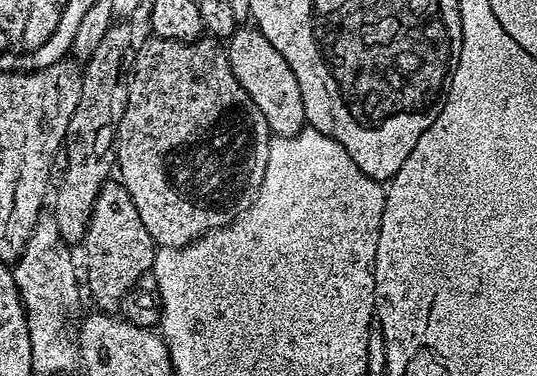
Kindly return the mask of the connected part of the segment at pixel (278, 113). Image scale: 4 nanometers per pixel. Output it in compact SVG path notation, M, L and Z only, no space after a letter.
M242 27L230 37L227 53L236 79L258 104L264 118L270 120L303 120L306 116L305 100L295 70L281 52L256 28Z

